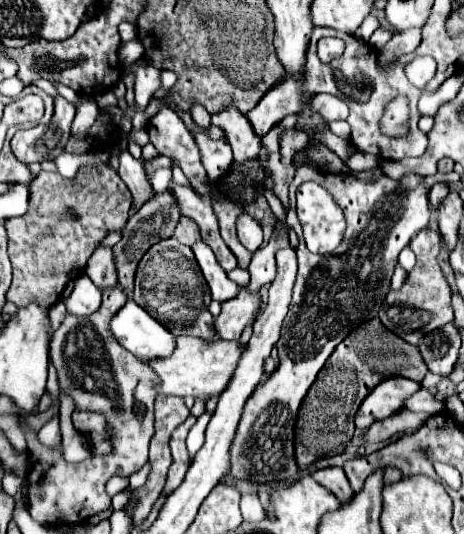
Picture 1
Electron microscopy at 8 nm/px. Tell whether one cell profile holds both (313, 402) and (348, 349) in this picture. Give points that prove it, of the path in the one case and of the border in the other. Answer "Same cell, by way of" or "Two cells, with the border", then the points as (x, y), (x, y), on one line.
Same cell, by way of (345, 384)

